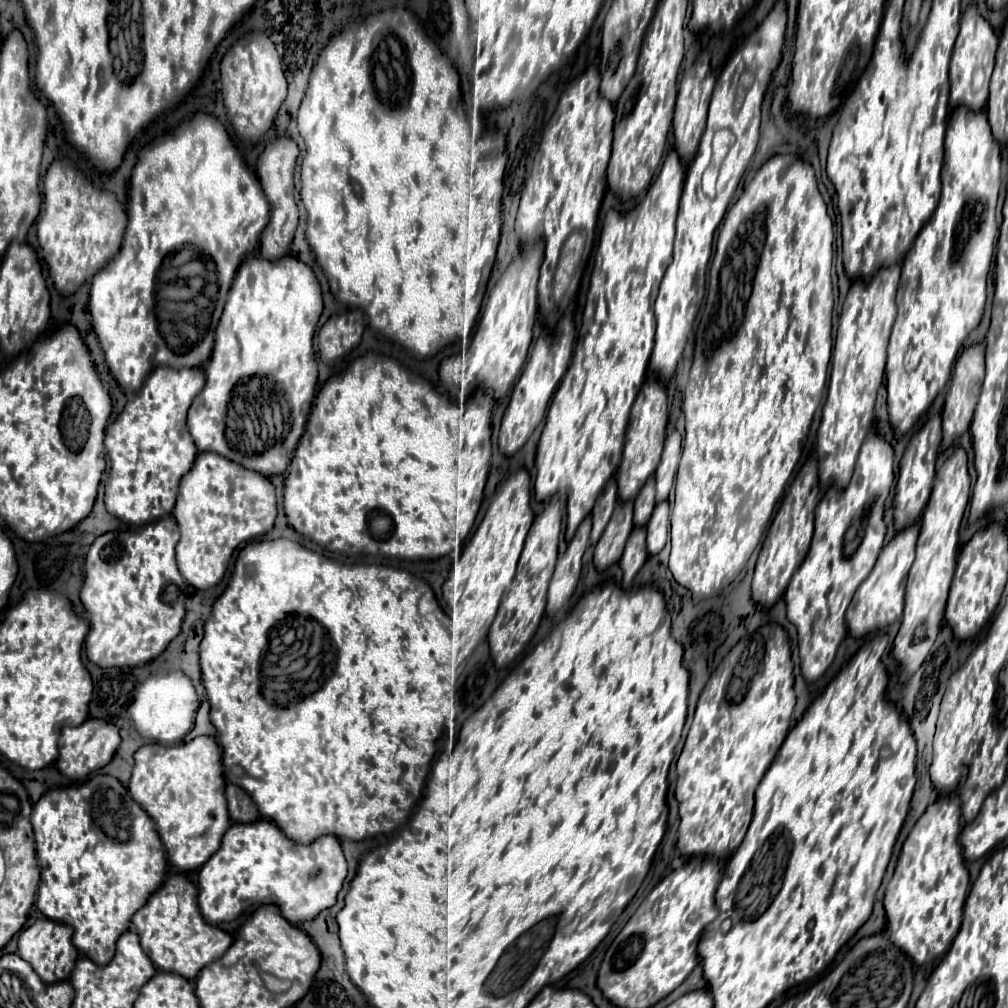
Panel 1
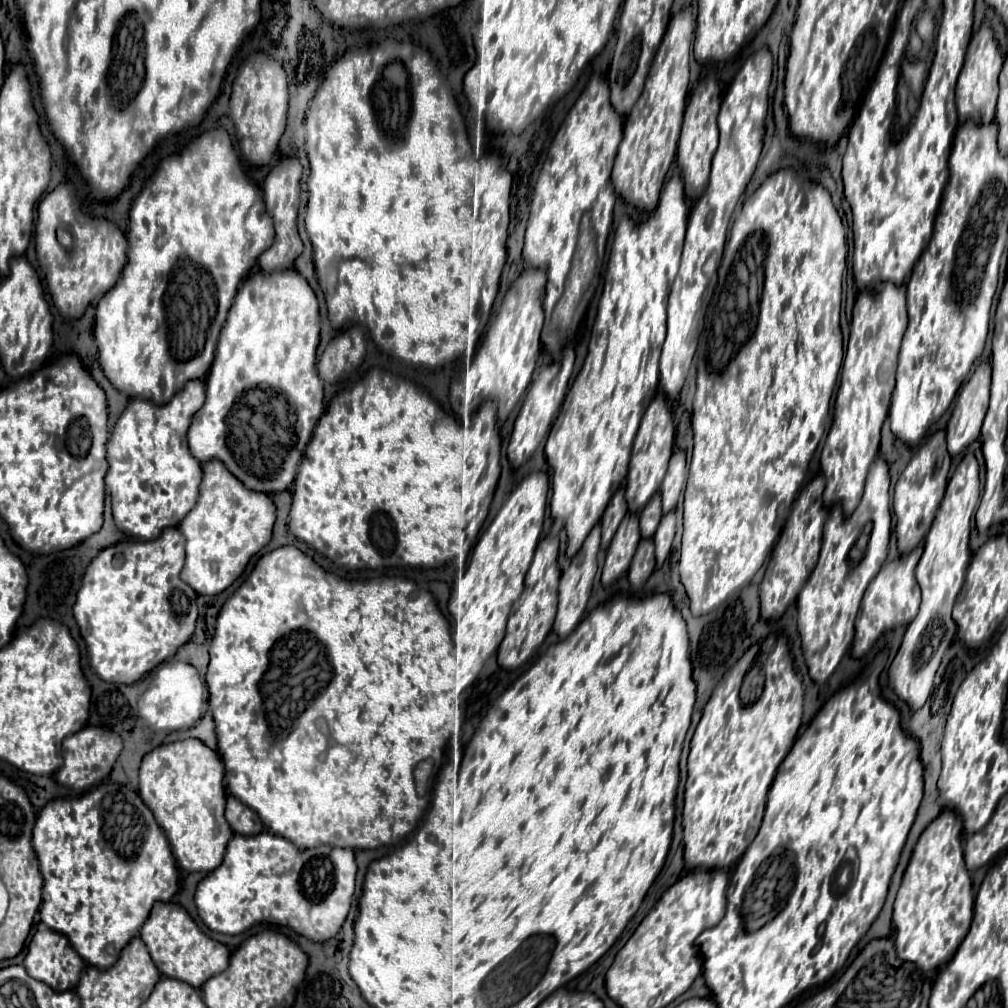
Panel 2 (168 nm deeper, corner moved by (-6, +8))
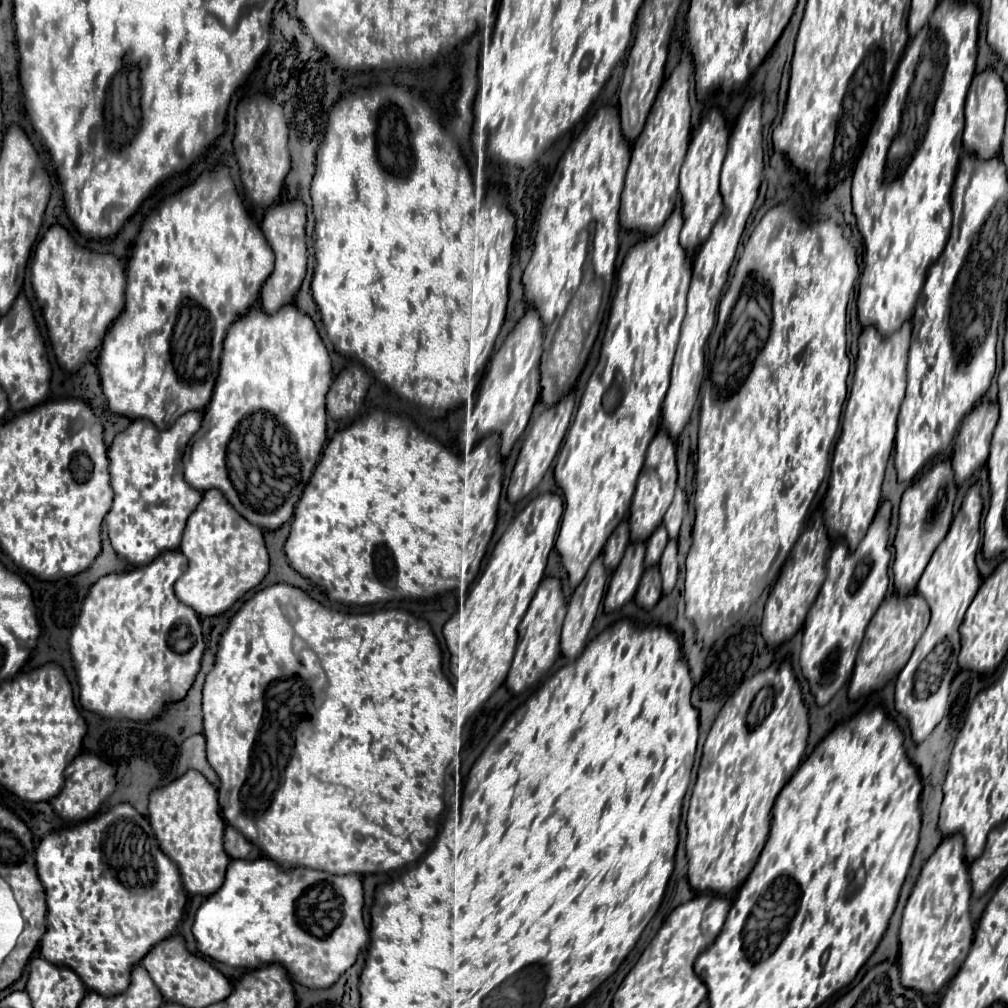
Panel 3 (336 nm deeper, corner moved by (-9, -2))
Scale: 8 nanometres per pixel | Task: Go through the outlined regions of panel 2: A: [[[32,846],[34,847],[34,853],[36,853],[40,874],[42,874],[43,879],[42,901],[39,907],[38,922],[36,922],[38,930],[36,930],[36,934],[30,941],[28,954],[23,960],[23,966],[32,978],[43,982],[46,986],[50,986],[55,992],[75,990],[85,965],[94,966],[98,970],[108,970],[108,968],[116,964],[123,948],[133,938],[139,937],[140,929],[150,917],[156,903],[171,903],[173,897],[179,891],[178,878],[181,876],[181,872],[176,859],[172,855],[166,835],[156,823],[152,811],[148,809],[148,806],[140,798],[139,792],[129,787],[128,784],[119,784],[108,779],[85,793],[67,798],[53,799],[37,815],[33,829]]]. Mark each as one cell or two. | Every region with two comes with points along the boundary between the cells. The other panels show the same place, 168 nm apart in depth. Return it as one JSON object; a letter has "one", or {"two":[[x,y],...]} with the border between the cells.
{"A":{"two":[[38,922],[43,922],[51,929],[61,933],[85,964]]}}

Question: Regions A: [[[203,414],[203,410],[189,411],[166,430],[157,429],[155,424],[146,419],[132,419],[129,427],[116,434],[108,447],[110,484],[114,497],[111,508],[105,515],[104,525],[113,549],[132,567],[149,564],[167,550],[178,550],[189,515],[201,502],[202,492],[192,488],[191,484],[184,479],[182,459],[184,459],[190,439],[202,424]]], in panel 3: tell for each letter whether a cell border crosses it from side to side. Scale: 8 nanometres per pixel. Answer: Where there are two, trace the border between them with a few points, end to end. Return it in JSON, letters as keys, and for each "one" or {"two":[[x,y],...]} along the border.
{"A":"one"}

